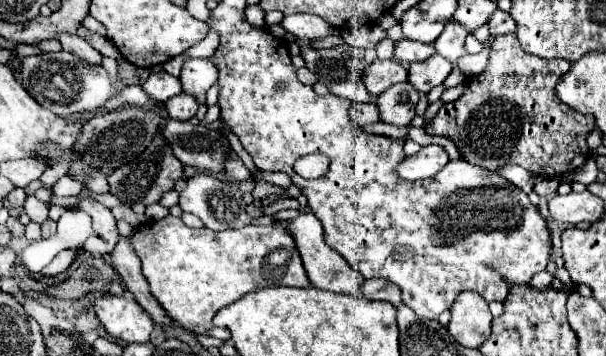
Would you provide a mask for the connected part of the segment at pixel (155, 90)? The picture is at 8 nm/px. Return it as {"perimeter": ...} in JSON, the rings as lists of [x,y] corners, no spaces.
{"perimeter":[[[160,71],[160,73],[152,73],[148,77],[148,81],[142,85],[142,89],[156,101],[162,101],[166,103],[170,97],[178,95],[182,91],[182,83],[178,77],[166,73],[166,71]]]}

